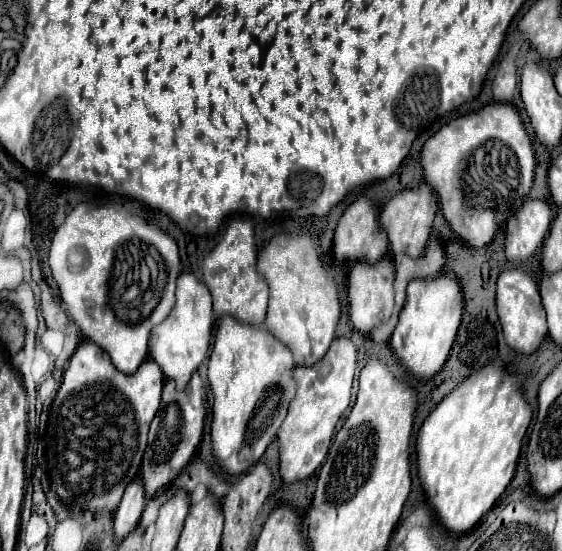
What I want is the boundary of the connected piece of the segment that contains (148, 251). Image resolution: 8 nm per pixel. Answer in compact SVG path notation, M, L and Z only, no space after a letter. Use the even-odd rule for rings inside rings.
M81 203L57 229L49 253L49 265L59 285L61 301L71 319L79 325L83 337L107 351L119 371L137 371L137 367L147 359L147 341L151 329L169 315L175 303L175 281L181 273L177 243L155 225L147 223L139 215L133 215L129 205L109 203L95 207Z

